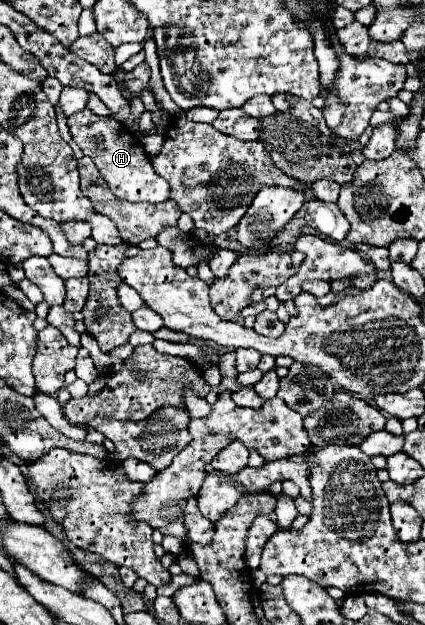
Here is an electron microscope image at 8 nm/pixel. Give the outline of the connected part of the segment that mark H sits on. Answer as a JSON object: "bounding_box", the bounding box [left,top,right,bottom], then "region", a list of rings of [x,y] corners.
{"bounding_box":[67,108,169,204],"region":[[[87,108],[69,116],[67,126],[73,136],[73,142],[83,150],[85,156],[93,158],[97,170],[119,198],[127,202],[153,202],[153,204],[169,198],[167,182],[159,178],[141,142],[135,142],[125,126],[119,126],[119,122],[111,120],[109,116],[97,116]]]}

